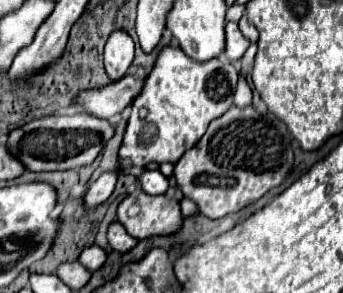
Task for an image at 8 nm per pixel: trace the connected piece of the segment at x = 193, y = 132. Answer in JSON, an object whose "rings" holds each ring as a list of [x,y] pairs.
{"rings":[[[179,47],[163,49],[153,71],[145,79],[143,93],[133,101],[123,145],[119,149],[119,167],[89,183],[83,197],[85,211],[93,211],[111,197],[119,169],[125,169],[127,165],[145,167],[149,163],[175,165],[181,155],[203,137],[209,123],[221,117],[233,105],[235,85],[237,69],[231,61],[217,57],[207,63],[195,63]]]}

